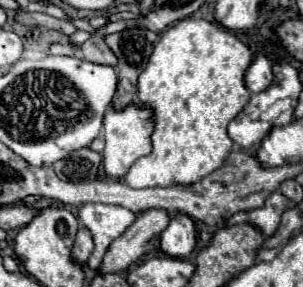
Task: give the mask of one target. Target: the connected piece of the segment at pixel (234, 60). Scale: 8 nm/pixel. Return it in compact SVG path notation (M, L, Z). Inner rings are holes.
M185 18L175 26L169 26L161 34L145 72L139 76L139 100L151 106L155 112L155 132L151 136L153 152L141 156L129 168L125 182L131 188L171 186L175 182L193 184L223 164L227 154L233 150L233 140L227 134L227 124L249 102L245 72L251 66L253 58L253 50L243 44L233 32L223 30L223 26L219 26L217 22L207 22L203 18Z

